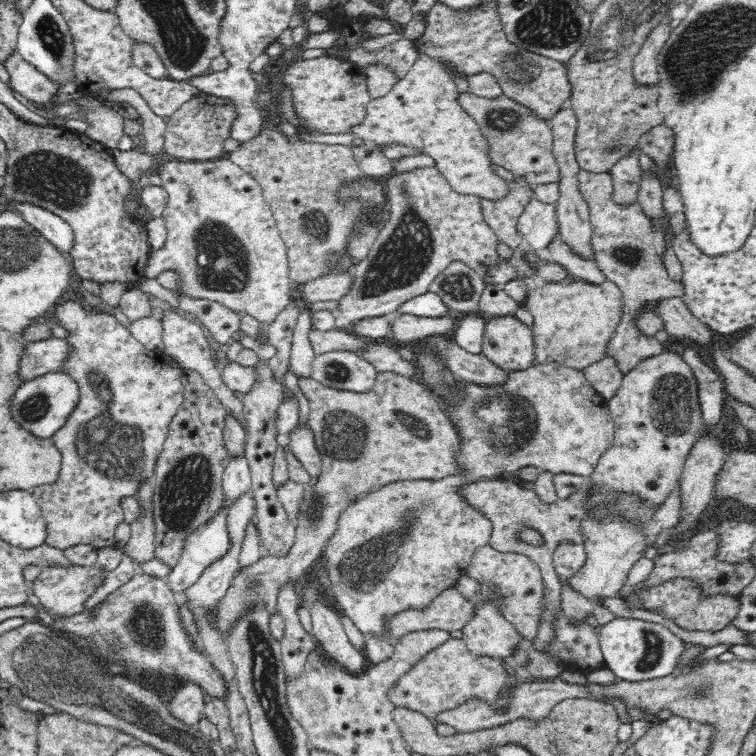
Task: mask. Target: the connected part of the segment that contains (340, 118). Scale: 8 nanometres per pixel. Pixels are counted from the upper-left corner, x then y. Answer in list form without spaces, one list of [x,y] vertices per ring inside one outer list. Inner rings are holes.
[[[329,55],[313,60],[298,59],[290,63],[282,82],[289,86],[295,114],[303,120],[303,128],[312,133],[346,134],[366,118],[367,104],[372,100],[367,89],[366,76],[349,61]]]

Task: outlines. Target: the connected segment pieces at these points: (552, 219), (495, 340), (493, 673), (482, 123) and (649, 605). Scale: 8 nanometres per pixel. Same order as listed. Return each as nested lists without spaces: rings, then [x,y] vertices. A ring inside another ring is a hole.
[[[534,198],[522,211],[516,228],[532,248],[546,248],[560,237],[555,204],[543,204]]]
[[[513,316],[492,317],[484,328],[481,353],[507,371],[522,371],[533,365],[533,332]]]
[[[451,638],[412,665],[387,695],[396,706],[421,712],[433,722],[440,712],[452,710],[468,699],[495,703],[509,678],[501,659],[472,654],[462,638]]]
[[[469,91],[460,93],[457,100],[480,127],[493,164],[502,166],[514,176],[524,177],[534,186],[560,180],[560,167],[552,153],[553,132],[546,120],[504,94],[496,98],[484,98]]]
[[[644,556],[639,558],[630,568],[628,578],[624,581],[619,596],[622,599],[637,598],[644,609],[654,610],[654,608],[659,608],[661,615],[668,620],[672,620],[679,630],[683,628],[684,630],[716,632],[726,628],[738,616],[740,595],[728,595],[728,593],[704,595],[702,589],[696,583],[692,583],[690,579],[675,578],[647,589],[640,589],[638,586],[642,586],[642,582],[648,578],[652,568],[654,568],[653,559]]]

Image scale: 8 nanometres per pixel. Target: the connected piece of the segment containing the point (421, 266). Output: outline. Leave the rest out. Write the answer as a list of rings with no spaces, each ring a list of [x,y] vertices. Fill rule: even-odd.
[[[436,167],[415,168],[408,172],[390,174],[384,179],[385,210],[389,212],[388,222],[380,223],[380,232],[372,243],[366,257],[352,269],[353,283],[333,310],[336,328],[347,332],[351,324],[362,319],[384,317],[393,314],[397,308],[415,296],[426,294],[433,280],[454,260],[466,263],[482,279],[487,268],[500,258],[496,251],[499,240],[484,220],[480,200],[474,195],[460,194],[444,179]]]

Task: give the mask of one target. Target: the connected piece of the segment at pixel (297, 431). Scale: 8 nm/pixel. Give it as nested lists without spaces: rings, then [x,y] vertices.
[[[309,424],[298,425],[289,436],[290,453],[299,460],[312,478],[319,477],[323,463]]]

